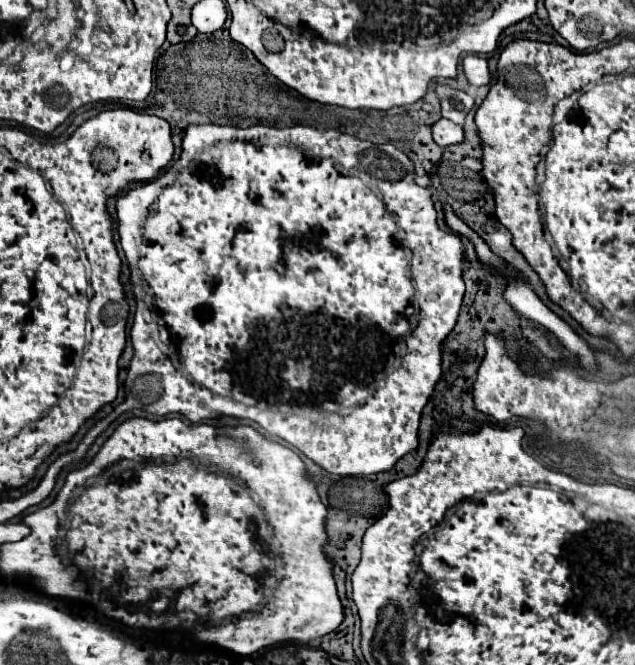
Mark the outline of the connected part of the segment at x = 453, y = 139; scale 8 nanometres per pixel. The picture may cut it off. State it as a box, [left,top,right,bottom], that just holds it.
[433,118,465,148]

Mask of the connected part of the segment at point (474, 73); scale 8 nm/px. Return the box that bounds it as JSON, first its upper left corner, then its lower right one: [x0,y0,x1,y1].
[463,54,491,86]

